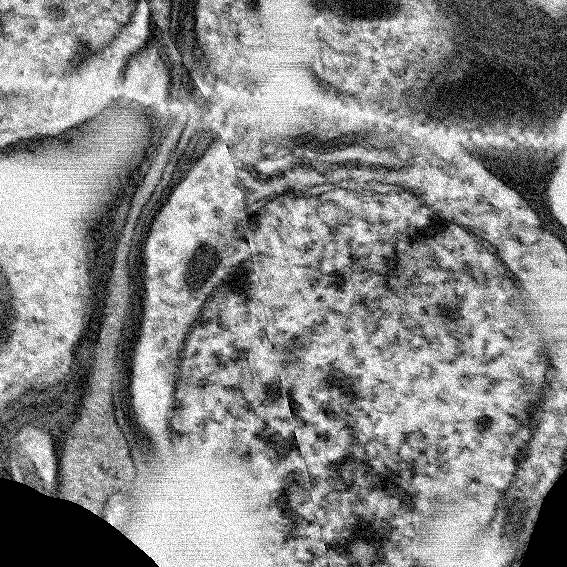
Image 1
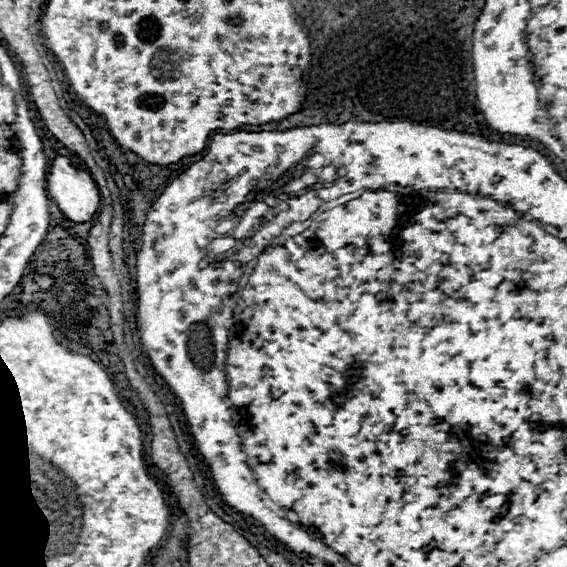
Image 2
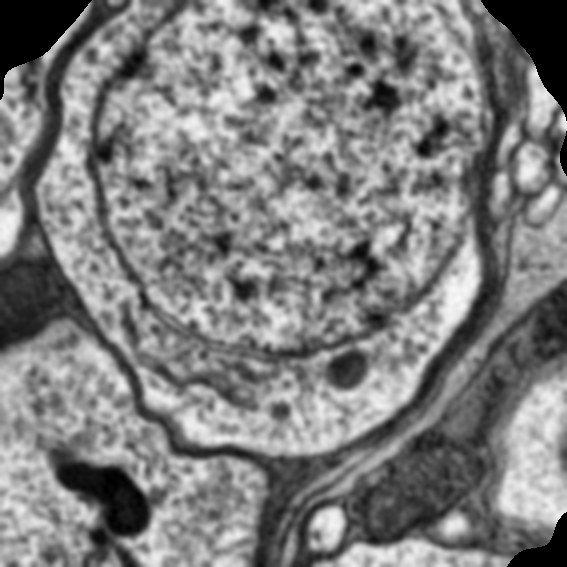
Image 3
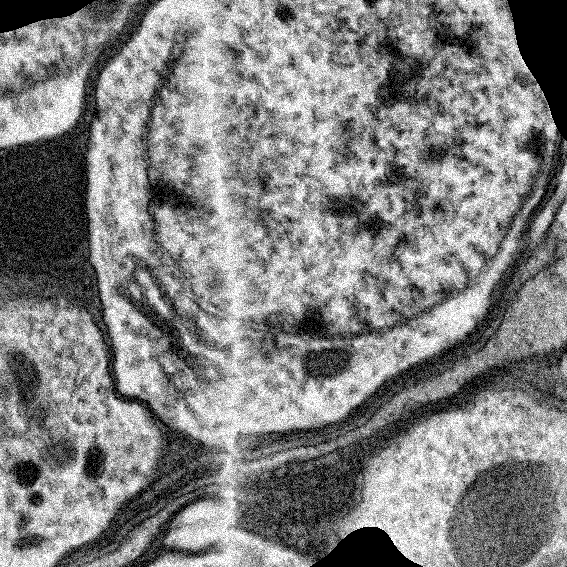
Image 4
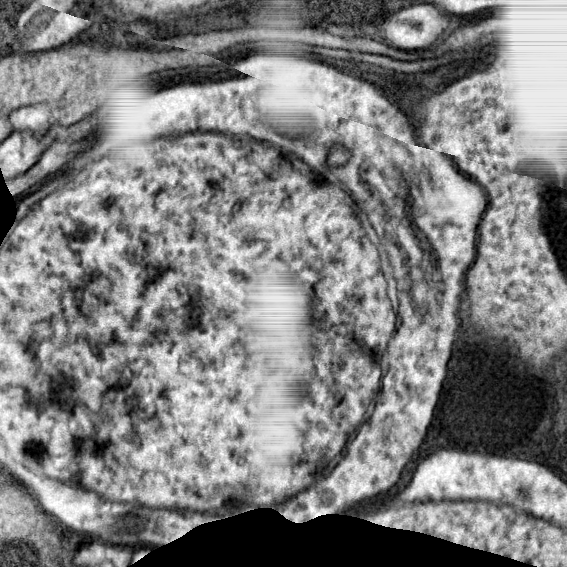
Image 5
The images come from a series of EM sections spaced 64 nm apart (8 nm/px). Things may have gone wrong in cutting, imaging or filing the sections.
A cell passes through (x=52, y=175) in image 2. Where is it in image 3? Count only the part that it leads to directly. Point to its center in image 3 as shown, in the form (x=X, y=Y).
(x=326, y=526)

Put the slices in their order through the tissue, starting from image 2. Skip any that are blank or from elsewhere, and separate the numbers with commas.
2, 4, 1, 5, 3

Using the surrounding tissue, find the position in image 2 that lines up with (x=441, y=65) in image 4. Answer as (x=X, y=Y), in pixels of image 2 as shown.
(x=483, y=489)

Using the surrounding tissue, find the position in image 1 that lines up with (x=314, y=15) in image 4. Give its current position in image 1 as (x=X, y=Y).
(x=462, y=446)

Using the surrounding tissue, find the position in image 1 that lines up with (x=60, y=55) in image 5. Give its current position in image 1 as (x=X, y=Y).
(x=65, y=459)

